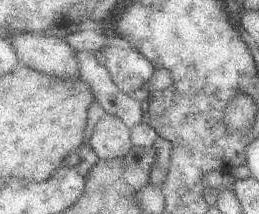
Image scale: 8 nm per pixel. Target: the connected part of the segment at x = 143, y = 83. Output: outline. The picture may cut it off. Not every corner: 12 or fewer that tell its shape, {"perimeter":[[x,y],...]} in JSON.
{"perimeter":[[132,46],[95,55],[129,95],[147,88],[152,62]]}

